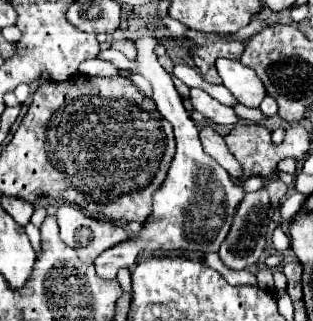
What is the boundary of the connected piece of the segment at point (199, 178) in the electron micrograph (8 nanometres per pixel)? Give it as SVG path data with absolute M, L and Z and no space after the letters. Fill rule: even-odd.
M145 35L137 41L137 61L131 63L131 69L141 73L147 81L153 85L153 101L157 103L159 113L171 121L175 129L175 141L177 141L177 153L171 161L171 167L167 171L167 177L163 185L153 193L153 211L143 223L143 229L131 235L127 241L103 251L95 259L97 275L103 279L115 279L117 271L121 267L133 267L137 263L137 257L141 253L153 253L153 251L217 251L223 239L229 233L229 227L233 223L233 215L237 211L237 205L241 203L247 187L233 185L229 173L213 159L209 157L199 141L199 129L189 119L181 95L173 87L173 81L169 73L159 65L157 57L153 55L153 49L157 45L157 39Z

